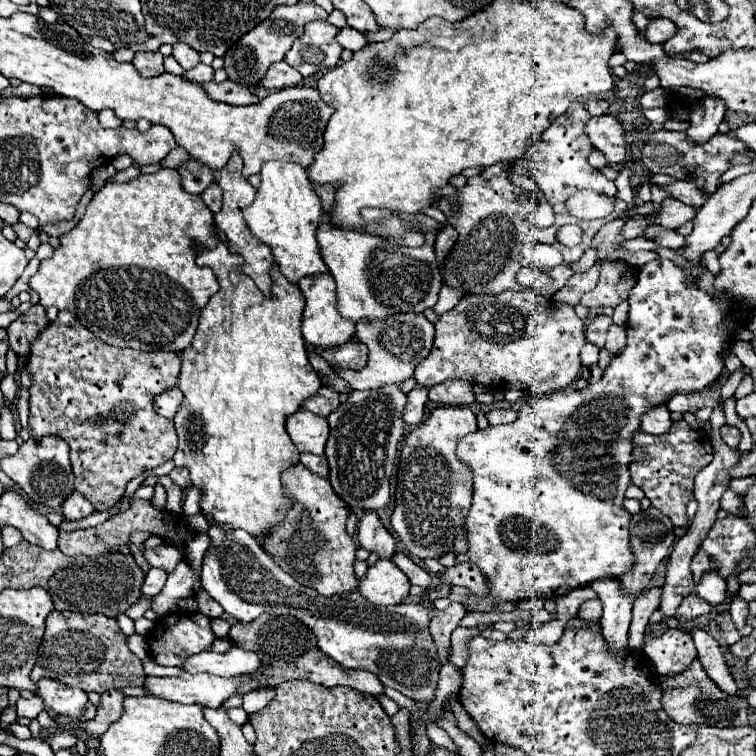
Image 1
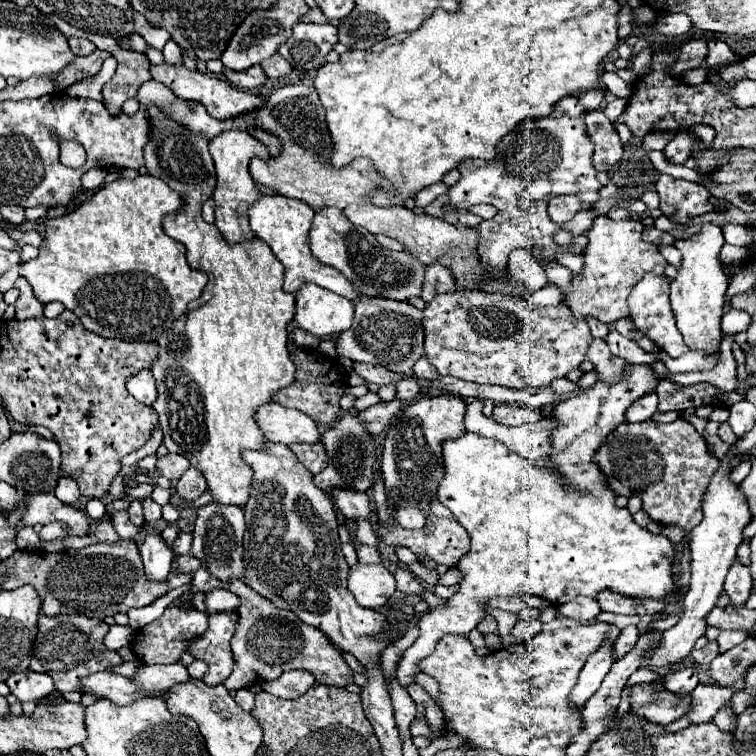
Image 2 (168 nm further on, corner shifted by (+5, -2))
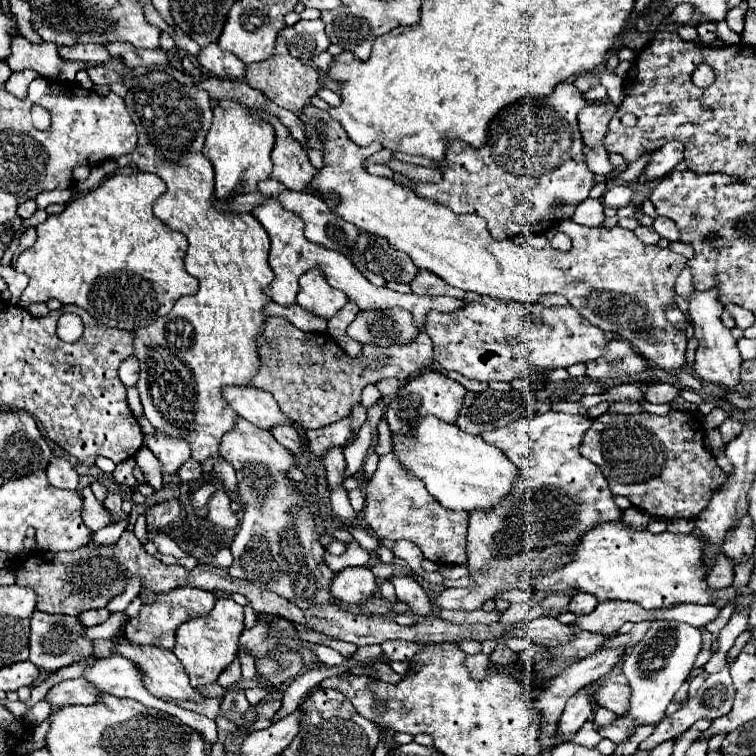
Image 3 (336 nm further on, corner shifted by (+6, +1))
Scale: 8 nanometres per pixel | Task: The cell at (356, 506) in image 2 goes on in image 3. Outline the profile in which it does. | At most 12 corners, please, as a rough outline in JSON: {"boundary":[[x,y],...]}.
{"boundary":[[329,448],[321,462],[331,488],[343,482],[343,448]]}

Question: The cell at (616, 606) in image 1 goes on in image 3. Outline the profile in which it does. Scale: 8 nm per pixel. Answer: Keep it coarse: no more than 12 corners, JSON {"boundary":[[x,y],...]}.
{"boundary":[[595,684],[581,688],[559,718],[557,732],[573,740],[591,718],[591,692]]}

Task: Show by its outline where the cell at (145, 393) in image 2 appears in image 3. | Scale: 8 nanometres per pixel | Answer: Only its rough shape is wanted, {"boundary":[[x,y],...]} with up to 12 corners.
{"boundary":[[125,358],[119,366],[119,378],[127,386],[135,386],[139,360]]}

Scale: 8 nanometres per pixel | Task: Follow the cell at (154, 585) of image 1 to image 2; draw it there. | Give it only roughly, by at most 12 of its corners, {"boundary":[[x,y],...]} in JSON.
{"boundary":[[160,535],[140,543],[144,571],[150,581],[164,583],[172,549]]}

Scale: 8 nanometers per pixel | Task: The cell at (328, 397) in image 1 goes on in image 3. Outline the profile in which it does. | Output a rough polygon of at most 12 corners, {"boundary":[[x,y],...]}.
{"boundary":[[267,318],[251,384],[303,428],[347,418],[361,390],[433,366],[425,332],[363,344]]}

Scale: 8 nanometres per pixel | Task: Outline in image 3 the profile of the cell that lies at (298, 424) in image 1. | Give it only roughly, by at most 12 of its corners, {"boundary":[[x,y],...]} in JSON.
{"boundary":[[225,386],[225,402],[257,428],[291,424],[255,386]]}

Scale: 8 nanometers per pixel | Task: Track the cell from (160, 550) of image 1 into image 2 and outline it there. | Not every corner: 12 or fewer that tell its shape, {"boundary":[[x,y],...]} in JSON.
{"boundary":[[128,511],[112,513],[120,539],[136,541],[138,527],[130,523]]}

